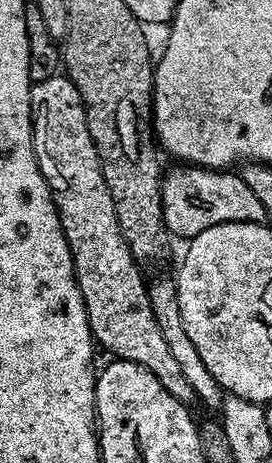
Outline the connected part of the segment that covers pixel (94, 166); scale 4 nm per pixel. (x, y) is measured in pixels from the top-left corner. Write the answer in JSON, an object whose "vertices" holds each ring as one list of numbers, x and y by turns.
{"vertices":[[59,75,31,84,30,119,34,127,34,154,50,188,70,248,74,278,78,280,84,299,90,336,111,353,111,358,135,361,160,379,160,387,164,387,168,395,184,406,193,406,198,396,188,384,180,362,168,348,160,332,160,323,156,323,147,278,142,278,139,262,135,261,120,231,116,207,108,183,104,183,104,171,92,135,88,135,84,103,69,77]]}

